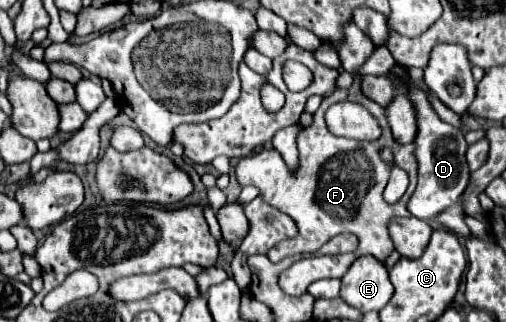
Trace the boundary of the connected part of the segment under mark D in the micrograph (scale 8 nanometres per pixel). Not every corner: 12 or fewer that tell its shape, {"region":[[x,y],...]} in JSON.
{"region":[[405,86],[419,132],[419,182],[407,210],[431,220],[469,184],[463,132],[431,92]]}

